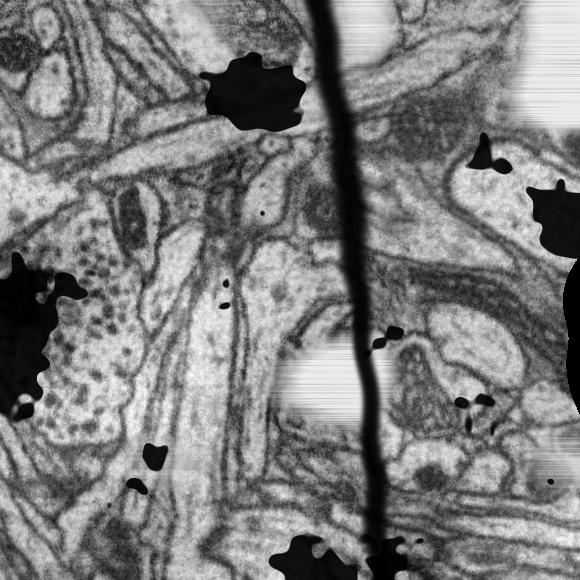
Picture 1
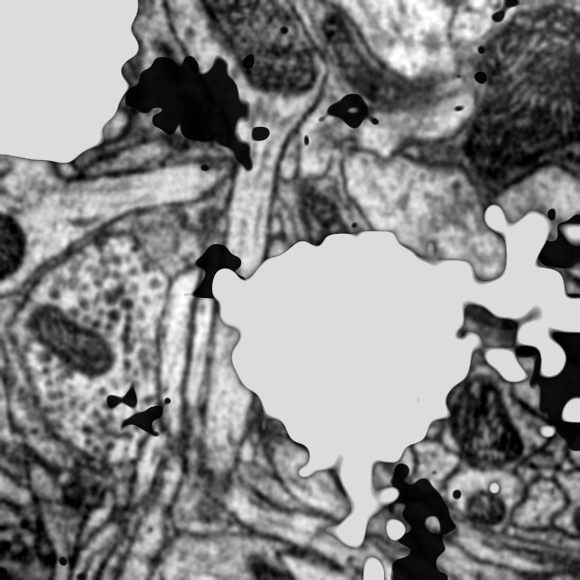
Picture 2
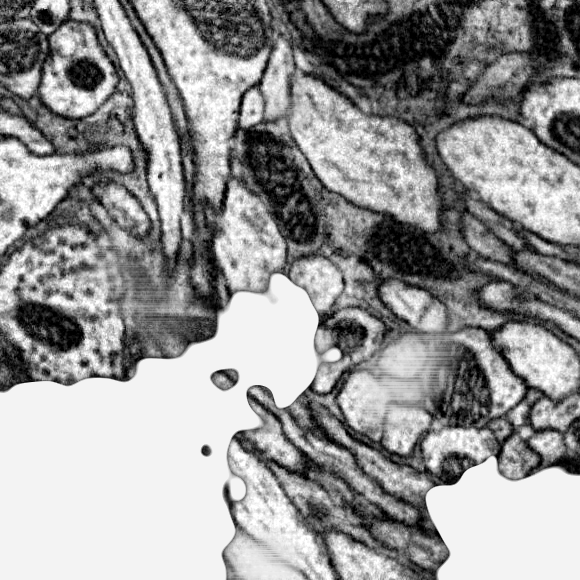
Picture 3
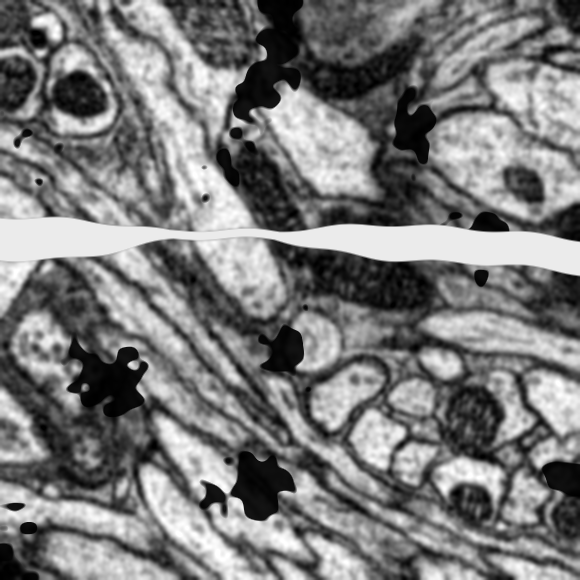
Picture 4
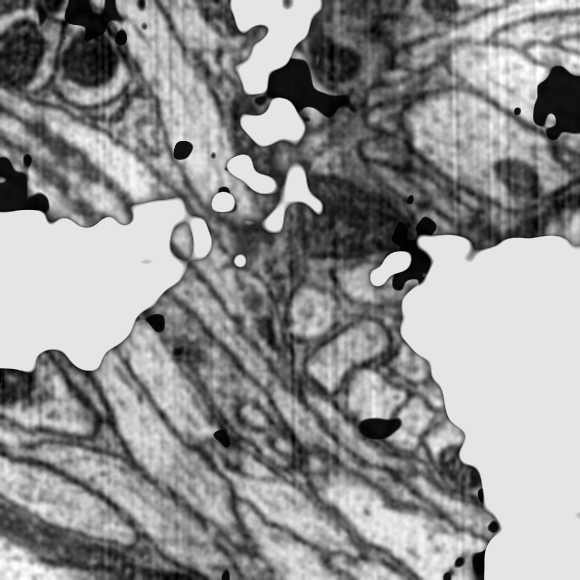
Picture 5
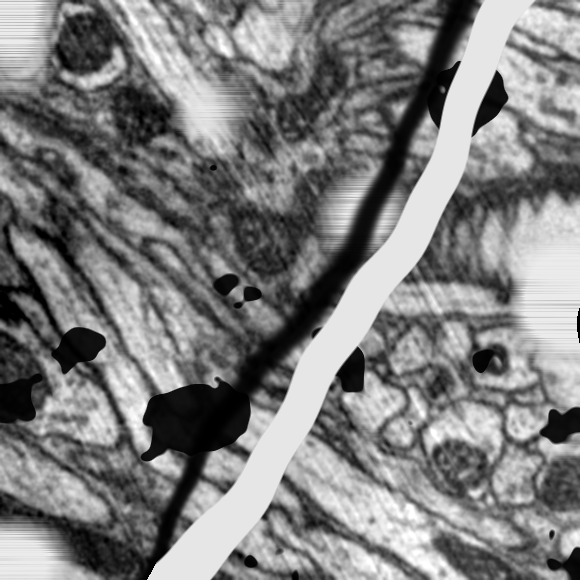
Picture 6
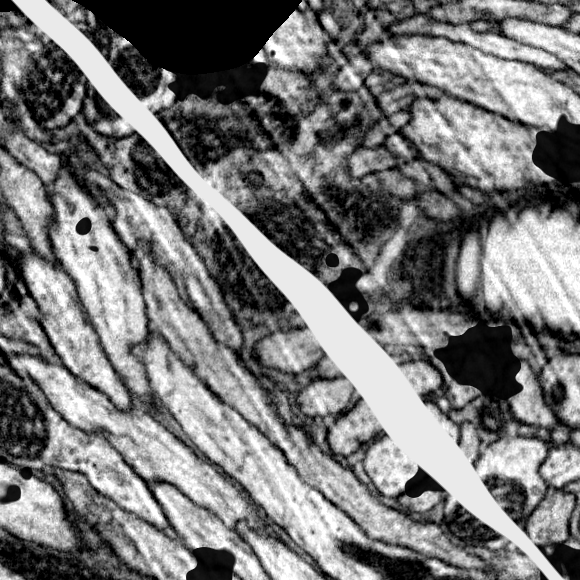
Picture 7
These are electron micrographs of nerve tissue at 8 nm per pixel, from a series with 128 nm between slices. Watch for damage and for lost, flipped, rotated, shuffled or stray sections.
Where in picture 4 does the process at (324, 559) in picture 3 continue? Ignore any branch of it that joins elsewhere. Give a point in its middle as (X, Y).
(239, 510)

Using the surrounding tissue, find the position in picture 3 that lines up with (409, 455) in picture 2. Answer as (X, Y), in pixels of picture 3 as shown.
(377, 421)

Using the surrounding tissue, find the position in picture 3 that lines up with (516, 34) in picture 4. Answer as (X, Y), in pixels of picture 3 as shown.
(524, 39)

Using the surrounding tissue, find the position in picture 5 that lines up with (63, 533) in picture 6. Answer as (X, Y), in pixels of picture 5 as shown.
(62, 534)

